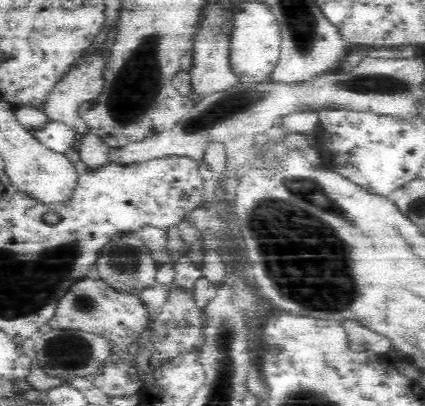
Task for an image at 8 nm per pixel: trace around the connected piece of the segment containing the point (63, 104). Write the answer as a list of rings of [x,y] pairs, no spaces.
[[[102,45],[102,48],[94,48],[82,52],[74,66],[63,76],[63,79],[52,90],[52,94],[46,98],[43,111],[52,117],[53,121],[66,123],[74,128],[81,136],[90,132],[90,127],[79,117],[78,107],[81,102],[92,101],[100,94],[103,87],[104,70],[112,59],[110,46]]]

